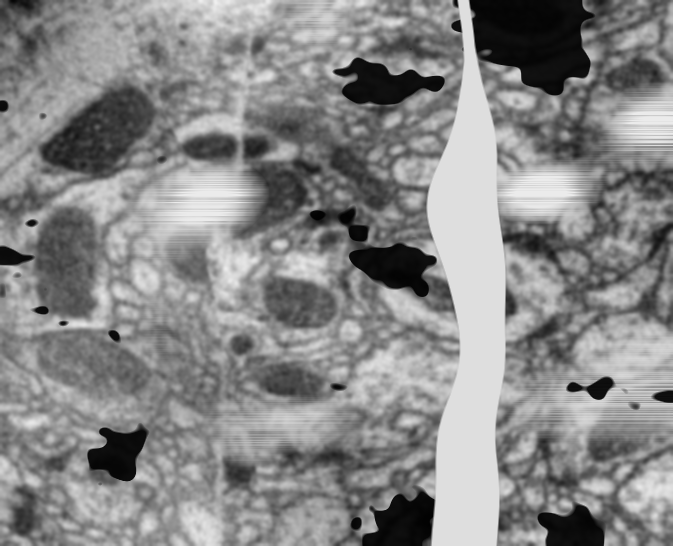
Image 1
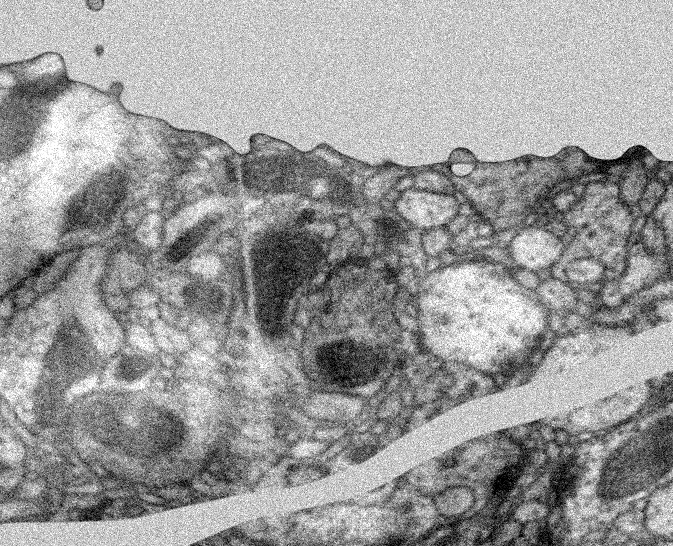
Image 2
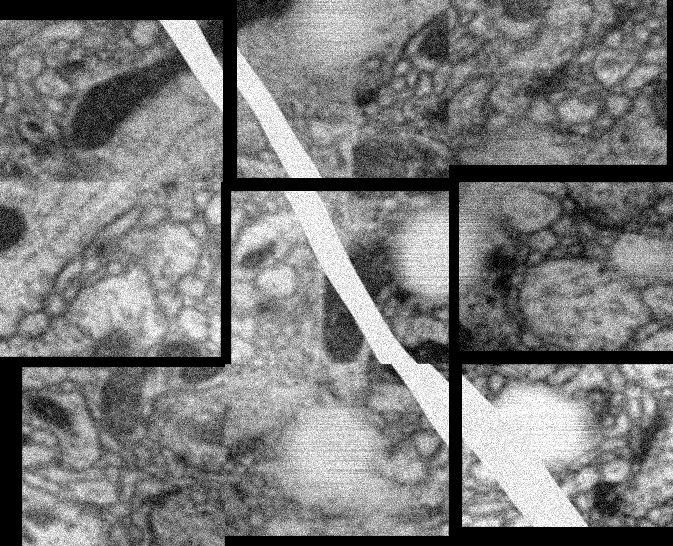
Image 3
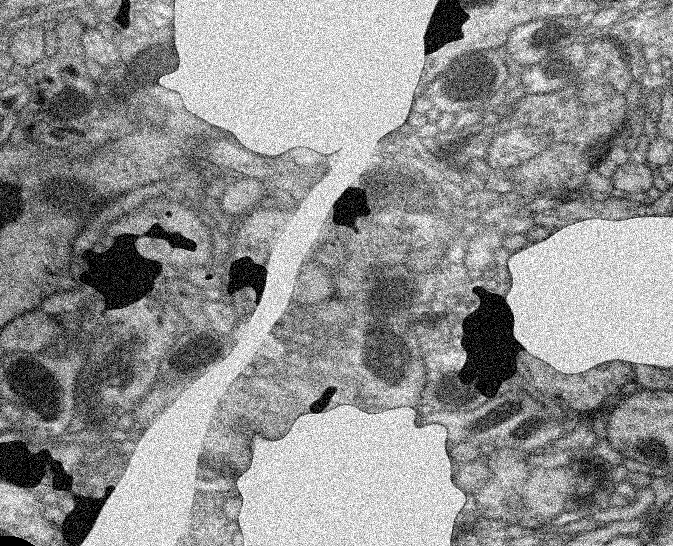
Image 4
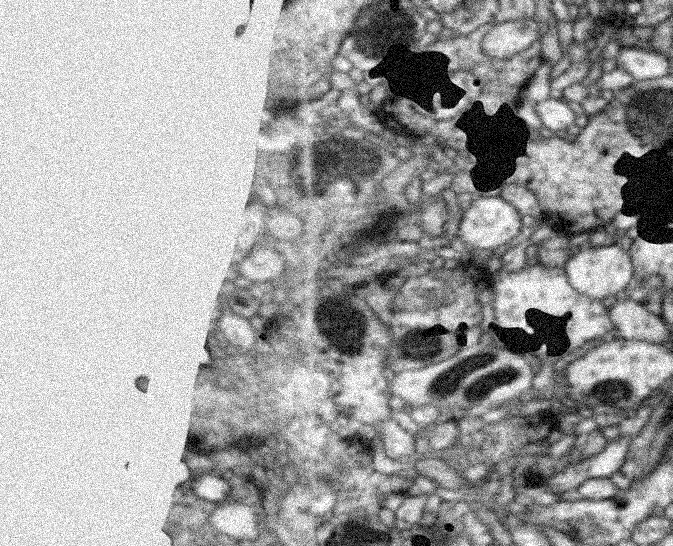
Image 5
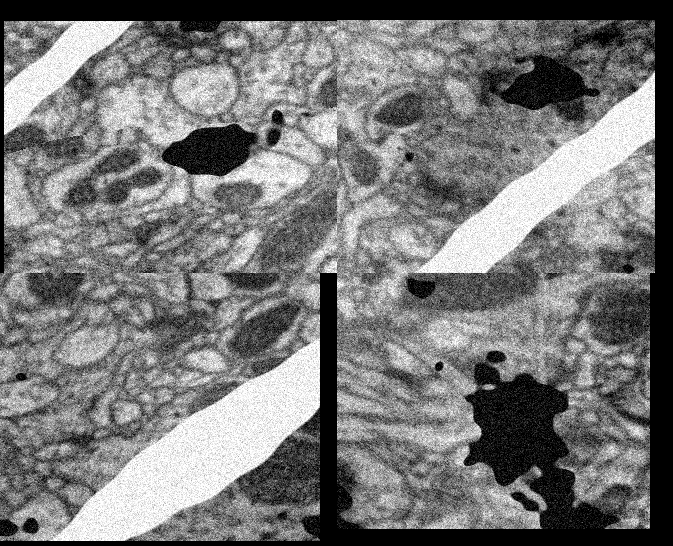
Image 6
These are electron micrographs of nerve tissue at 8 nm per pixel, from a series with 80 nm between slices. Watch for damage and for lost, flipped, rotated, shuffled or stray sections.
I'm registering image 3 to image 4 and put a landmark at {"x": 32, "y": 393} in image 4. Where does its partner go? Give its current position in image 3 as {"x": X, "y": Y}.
{"x": 54, "y": 422}

